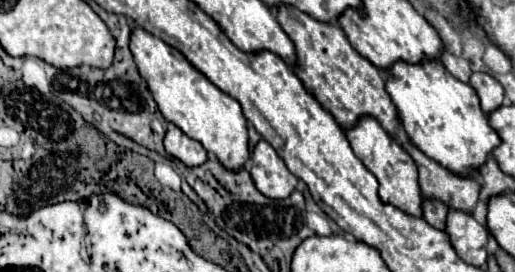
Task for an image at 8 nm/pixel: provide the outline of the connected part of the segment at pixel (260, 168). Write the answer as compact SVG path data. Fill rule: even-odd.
M260 140L254 146L250 176L256 188L264 196L274 200L288 198L298 184L298 178L286 168L284 160L276 154L276 150L266 140Z

